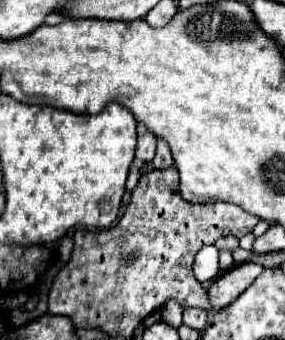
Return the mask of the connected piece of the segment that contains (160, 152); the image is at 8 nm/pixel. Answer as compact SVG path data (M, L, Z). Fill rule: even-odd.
M160 140L158 148L156 148L156 156L152 160L152 168L160 170L160 168L168 168L168 166L172 166L172 154L170 154L168 146Z

